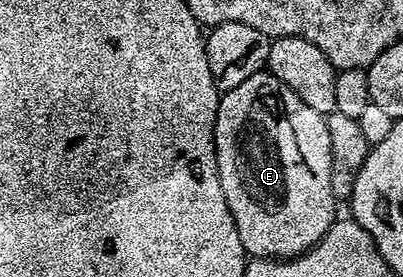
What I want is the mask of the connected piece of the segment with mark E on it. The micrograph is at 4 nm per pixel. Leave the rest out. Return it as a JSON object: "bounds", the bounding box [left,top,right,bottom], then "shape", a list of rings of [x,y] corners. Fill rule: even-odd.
{"bounds":[216,69,338,259],"shape":[[[265,69],[242,85],[223,92],[216,114],[216,164],[226,205],[238,225],[245,256],[252,259],[294,259],[320,242],[338,218],[338,201],[330,189],[330,129],[327,118],[290,93]]]}

